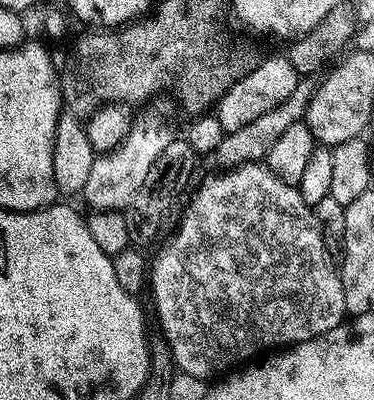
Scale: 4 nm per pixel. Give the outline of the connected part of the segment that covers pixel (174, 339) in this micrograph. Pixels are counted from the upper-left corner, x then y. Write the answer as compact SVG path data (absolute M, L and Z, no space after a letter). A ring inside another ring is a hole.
M262 161L247 162L243 166L233 166L215 173L219 174L205 179L196 188L195 195L188 200L187 207L183 210L183 219L180 220L175 235L160 248L159 255L153 258L149 266L149 290L151 288L151 294L155 297L155 314L159 317L160 328L163 329L162 341L171 350L171 361L182 373L204 380L226 375L264 352L296 346L298 342L327 334L348 317L340 271L336 267L334 270L327 259L329 251L323 243L323 231L319 228L319 221L315 219L314 209L307 206L299 194L298 185L282 182Z

